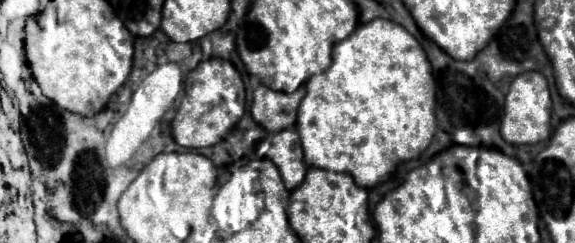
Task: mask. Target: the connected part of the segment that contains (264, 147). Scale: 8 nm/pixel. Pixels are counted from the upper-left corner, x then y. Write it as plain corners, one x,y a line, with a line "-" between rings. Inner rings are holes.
286,128
282,132
269,135
260,141
256,148
256,157
270,158
278,166
280,176
288,190
296,188
304,180
306,164
304,164
304,154
302,154
302,146
300,146
300,136
294,128
292,130

